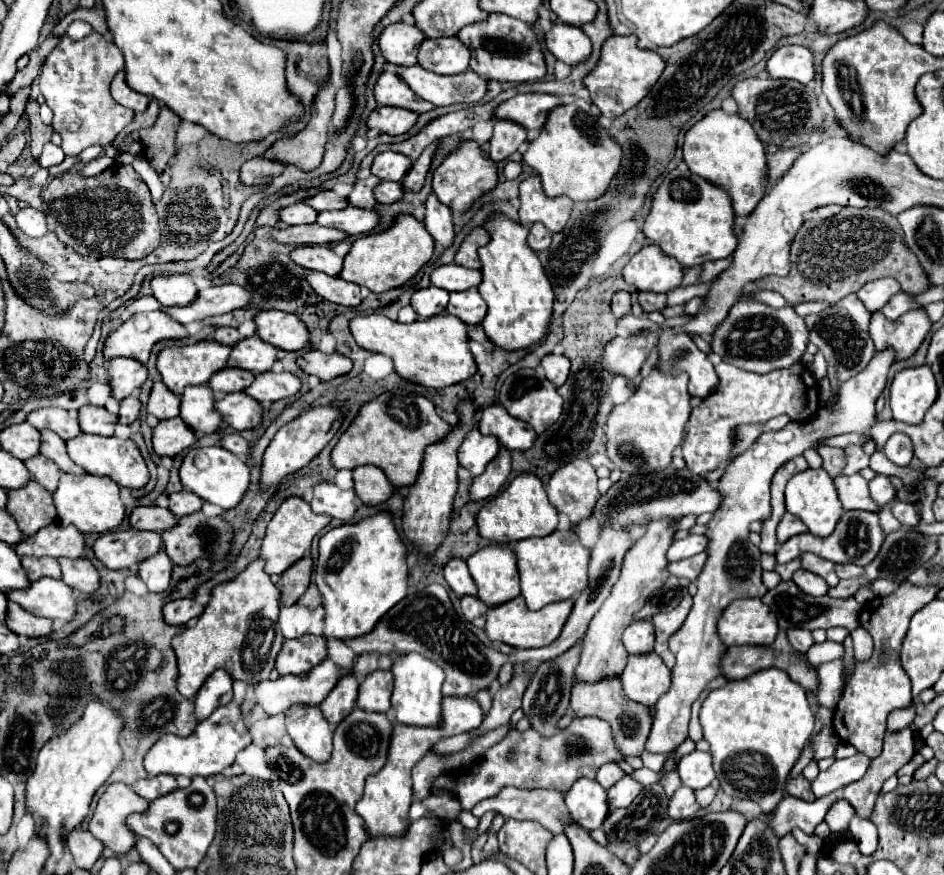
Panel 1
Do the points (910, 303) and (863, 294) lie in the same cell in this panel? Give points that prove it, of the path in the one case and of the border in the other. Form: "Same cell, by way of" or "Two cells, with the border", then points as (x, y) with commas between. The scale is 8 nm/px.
Two cells, with the border (880, 311), (888, 303), (888, 300), (892, 298), (894, 294), (897, 294), (901, 291)

